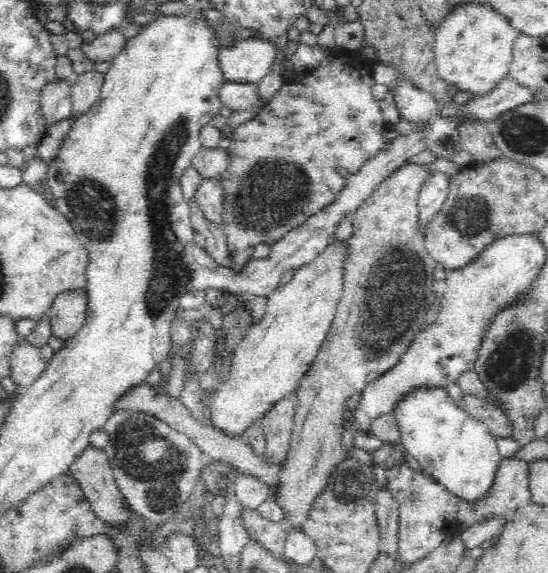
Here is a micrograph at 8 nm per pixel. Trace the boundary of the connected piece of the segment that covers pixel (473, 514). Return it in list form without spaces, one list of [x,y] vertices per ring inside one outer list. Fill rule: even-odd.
[[[517,455],[509,458],[503,458],[503,462],[499,467],[496,477],[496,483],[493,484],[491,492],[485,496],[483,500],[473,502],[465,502],[460,500],[460,512],[458,513],[459,521],[462,523],[463,529],[473,525],[475,521],[479,521],[481,517],[489,515],[489,513],[512,513],[520,507],[527,506],[532,503],[532,491],[530,490],[530,473],[531,465],[528,459],[523,459]]]

